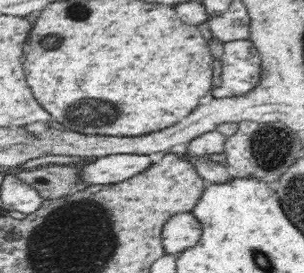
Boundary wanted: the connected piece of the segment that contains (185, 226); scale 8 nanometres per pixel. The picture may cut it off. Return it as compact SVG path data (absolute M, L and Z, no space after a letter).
M181 212L169 218L162 230L166 254L179 253L195 246L202 235L202 224L192 212Z

